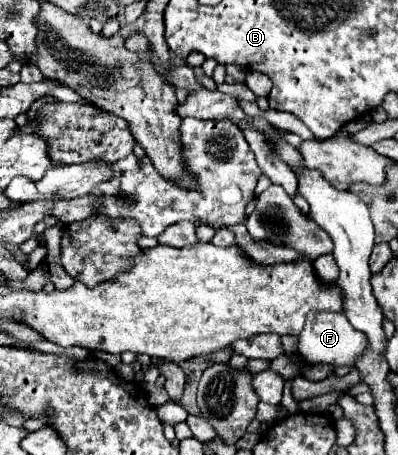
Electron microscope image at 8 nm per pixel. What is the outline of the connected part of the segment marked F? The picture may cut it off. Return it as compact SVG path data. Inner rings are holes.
M312 312L308 316L304 330L298 340L298 354L306 360L306 364L332 364L332 366L354 366L356 358L362 356L368 348L368 338L364 332L352 328L344 312Z

